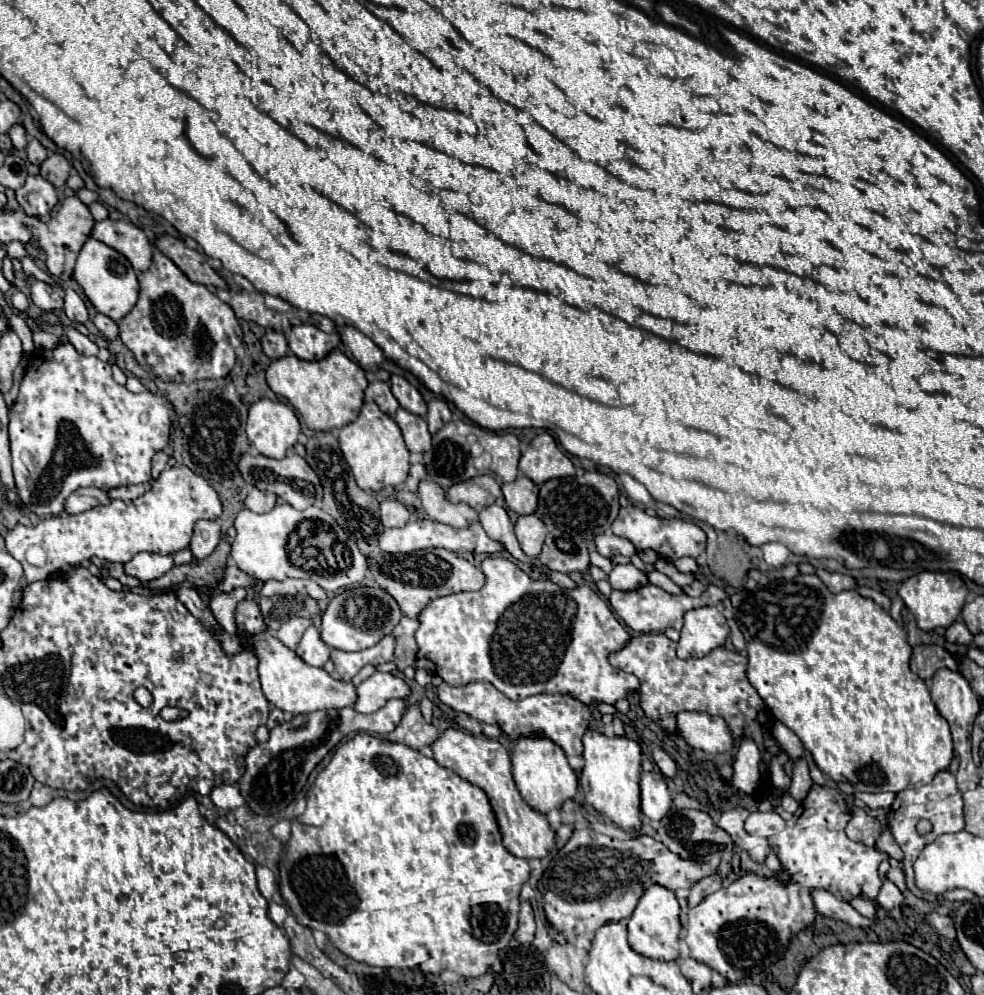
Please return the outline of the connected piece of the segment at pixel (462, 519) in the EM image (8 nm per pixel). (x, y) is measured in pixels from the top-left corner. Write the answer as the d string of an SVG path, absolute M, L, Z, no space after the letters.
M421 480L417 496L421 498L421 506L425 514L441 524L453 528L467 528L477 520L477 512L467 504L453 504L445 498L445 490L431 480Z

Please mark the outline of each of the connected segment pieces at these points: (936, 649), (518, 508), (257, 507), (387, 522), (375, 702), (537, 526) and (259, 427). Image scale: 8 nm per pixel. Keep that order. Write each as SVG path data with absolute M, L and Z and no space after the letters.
M931 644L931 646L915 646L913 648L913 656L911 656L911 670L925 682L931 680L931 676L941 670L941 668L949 668L953 672L959 672L959 664L955 660L955 656L945 650L943 646Z
M519 474L513 482L503 484L503 494L507 506L517 514L533 514L537 508L539 486L531 482L525 474Z
M251 488L245 498L245 506L253 512L269 512L273 510L275 504L277 504L277 496L273 492L261 492L259 488Z
M389 498L381 502L381 522L383 522L383 526L401 528L409 520L411 520L411 512L407 510L405 504L401 504L397 500L389 500Z
M375 672L371 678L357 686L357 694L359 700L353 708L357 712L375 712L391 698L407 698L411 694L411 688L399 674Z
M519 516L519 520L515 522L515 534L523 552L529 558L537 558L541 552L543 540L547 536L545 524L537 516Z
M259 400L249 408L247 438L259 454L283 458L297 444L299 434L299 420L287 404Z

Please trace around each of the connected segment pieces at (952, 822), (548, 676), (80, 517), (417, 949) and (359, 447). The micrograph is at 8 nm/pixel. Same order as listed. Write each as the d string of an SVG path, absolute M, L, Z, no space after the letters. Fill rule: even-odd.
M947 770L943 772L937 772L935 778L921 786L921 788L915 788L915 790L903 790L895 796L895 802L891 806L891 812L887 814L887 822L889 822L889 830L895 838L895 842L901 846L903 854L905 854L905 860L903 860L903 870L905 870L905 876L907 876L907 886L909 890L919 896L919 898L925 898L925 900L931 900L931 902L938 900L938 895L927 894L927 892L921 892L917 886L915 886L915 880L913 880L913 862L917 860L921 848L925 848L929 842L933 842L937 836L941 834L949 834L949 832L961 832L963 830L963 798L961 798L961 792L957 788L957 782L955 782L955 776ZM921 818L927 818L931 824L933 824L933 830L925 836L917 834L915 826Z
M485 558L479 568L485 574L485 586L481 590L435 598L419 614L421 626L415 632L419 646L417 668L425 668L429 662L433 672L451 686L487 680L511 700L523 700L541 692L565 692L587 706L595 706L601 702L615 704L639 688L639 680L633 674L609 664L609 654L623 650L629 634L607 602L589 586L563 590L555 582L531 580L529 574L507 558Z
M173 466L161 472L155 480L153 488L139 496L137 500L113 500L109 506L97 506L93 510L81 514L59 514L51 518L43 518L37 526L17 524L5 536L7 552L21 562L25 570L25 582L37 582L49 578L55 570L65 570L73 564L89 560L93 556L107 562L129 562L139 552L155 552L155 554L175 554L189 546L193 524L201 518L219 518L221 516L221 500L217 492L205 482L205 478L193 474L187 466Z
M361 732L355 734L351 740L339 744L329 764L319 772L313 790L307 796L305 812L293 822L291 838L279 864L279 874L281 896L293 910L297 922L325 932L331 944L349 958L381 968L421 968L423 972L433 974L439 974L441 970L451 970L465 978L477 978L489 970L489 966L497 960L499 950L509 944L511 936L517 930L519 892L521 886L529 880L529 864L525 858L517 858L509 854L509 850L505 850L489 798L481 788L473 786L453 770L439 766L433 758L427 758L405 744L393 744L389 740L381 740Z
M365 402L357 420L339 430L339 446L359 488L377 492L385 486L399 486L405 482L409 472L409 450L395 420L381 412L375 402Z

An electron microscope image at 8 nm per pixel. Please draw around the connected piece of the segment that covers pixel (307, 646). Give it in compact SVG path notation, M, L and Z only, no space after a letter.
M309 626L297 646L297 656L303 658L311 666L323 666L329 660L331 648L321 640L321 632L317 626Z

